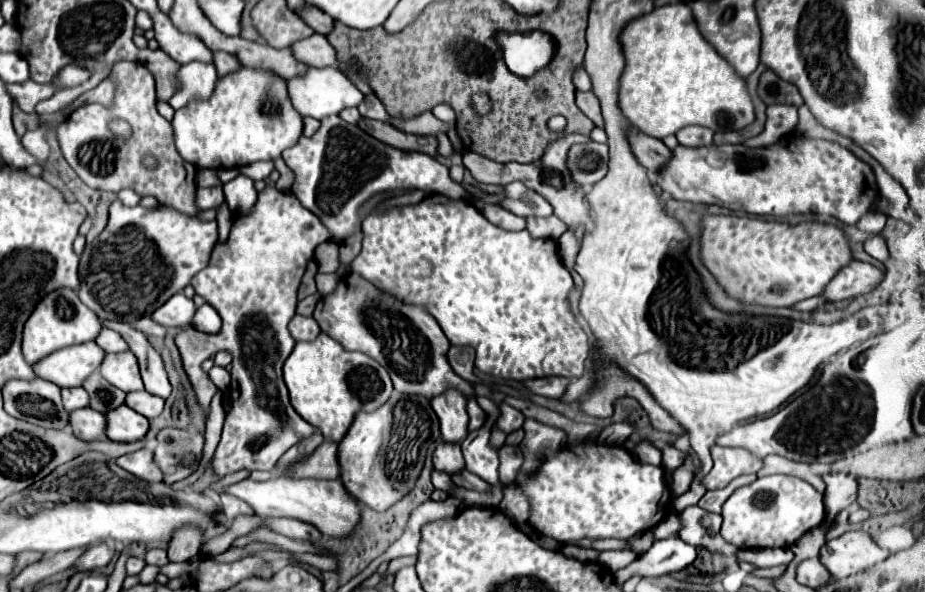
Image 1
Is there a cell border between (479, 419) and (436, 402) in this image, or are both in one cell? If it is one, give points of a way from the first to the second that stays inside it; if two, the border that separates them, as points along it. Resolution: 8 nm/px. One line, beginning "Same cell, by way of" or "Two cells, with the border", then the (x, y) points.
Two cells, with the border (468, 398), (467, 413), (470, 417), (468, 424), (468, 432)

